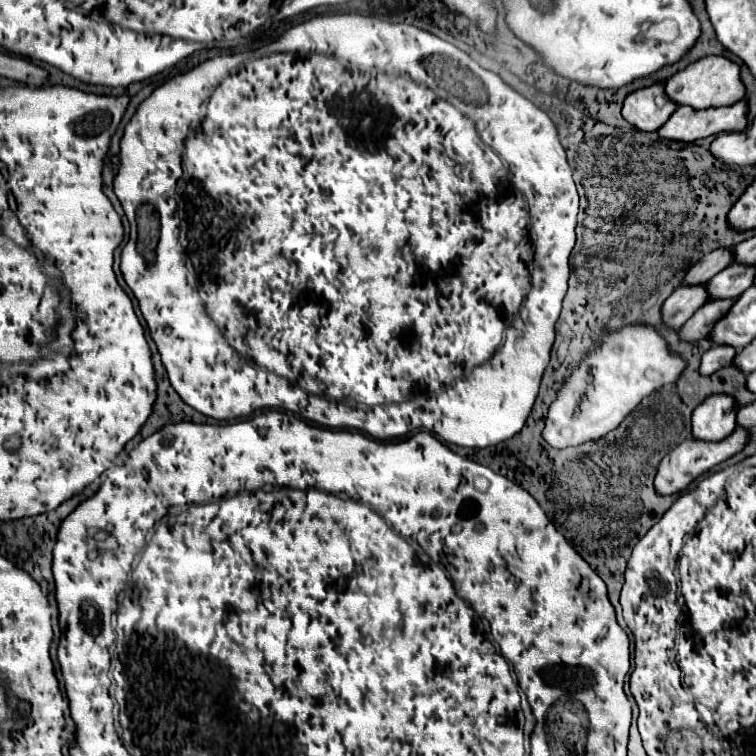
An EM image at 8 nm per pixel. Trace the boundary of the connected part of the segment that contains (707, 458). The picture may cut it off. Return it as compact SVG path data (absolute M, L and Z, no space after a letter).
M737 427L737 431L733 431L729 437L725 437L723 441L717 441L717 443L707 443L707 441L699 441L699 439L689 437L677 449L673 449L669 455L663 457L663 461L659 465L659 471L655 475L653 487L661 495L681 493L681 491L685 491L689 487L689 483L693 479L697 479L699 475L711 471L715 465L719 465L721 461L725 461L725 459L733 457L737 451L741 451L743 445L745 445L745 441L747 441L747 437L745 437L745 429L743 427Z

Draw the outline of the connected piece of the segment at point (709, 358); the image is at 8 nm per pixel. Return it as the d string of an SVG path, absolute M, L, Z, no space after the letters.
M713 345L701 359L701 367L699 373L701 375L711 375L723 367L729 367L733 363L735 357L735 349L729 345Z

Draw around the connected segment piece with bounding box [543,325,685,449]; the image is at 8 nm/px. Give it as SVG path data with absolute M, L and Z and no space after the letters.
M631 325L617 333L605 333L601 345L585 355L553 401L543 429L545 443L553 449L565 449L601 439L613 431L643 397L677 381L683 367L685 361L671 355L667 343L647 325Z

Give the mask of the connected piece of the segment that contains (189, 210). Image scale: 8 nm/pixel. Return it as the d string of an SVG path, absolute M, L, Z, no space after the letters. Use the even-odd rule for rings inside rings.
M341 13L341 15L319 15L319 17L313 17L313 19L309 19L309 21L305 21L305 22L303 22L303 23L301 23L301 24L299 24L299 25L296 25L296 26L294 26L294 27L292 27L292 28L290 28L290 29L289 29L289 30L287 30L287 31L286 31L286 32L284 32L284 33L283 33L283 34L282 34L282 35L281 35L281 36L279 36L279 37L278 37L278 38L277 38L277 39L276 39L276 40L275 40L275 42L277 42L277 49L275 49L275 51L277 51L277 52L278 52L278 53L273 53L273 55L257 55L257 53L253 53L253 61L249 61L249 63L245 63L245 65L241 65L241 67L237 67L237 71L235 71L235 73L231 73L231 75L229 75L229 71L231 71L231 57L213 57L213 59L207 59L207 61L205 61L205 63L201 63L201 65L197 65L197 67L195 67L195 69L191 69L191 71L187 71L187 73L183 73L183 75L177 75L177 77L173 77L173 79L169 79L169 81L167 81L167 83L163 83L163 85L161 85L161 87L157 87L157 89L155 89L155 91L153 91L153 93L151 93L151 95L149 95L149 97L147 97L147 99L145 99L145 101L143 101L143 103L141 103L141 105L139 105L139 107L137 107L137 111L135 111L135 115L133 115L133 117L131 117L131 121L129 121L129 123L127 123L127 127L125 127L125 133L123 133L123 139L121 139L121 165L119 165L119 173L117 173L117 177L115 177L115 193L117 193L117 197L119 197L119 201L121 201L121 203L123 203L123 209L125 209L125 215L126 215L126 217L127 217L127 219L128 219L128 221L129 221L129 223L130 223L130 233L129 233L129 241L127 241L127 245L125 245L125 247L123 247L123 253L121 253L121 273L123 273L123 277L125 277L125 283L127 283L127 285L129 285L129 289L131 289L131 291L133 291L133 295L135 295L135 299L137 299L137 301L139 301L139 309L141 309L141 313L143 313L143 317L145 317L145 321L147 321L147 325L149 325L149 331L151 331L151 339L153 339L153 341L155 341L155 345L157 345L157 349L159 349L159 353L161 353L161 361L163 361L163 365L165 365L165 369L167 369L167 373L169 373L169 379L171 379L171 385L173 385L173 389L175 389L175 391L177 391L177 393L179 393L179 397L181 397L181 399L183 399L183 401L185 401L185 403L187 403L187 405L191 405L191 407L193 407L193 409L197 409L197 411L199 411L199 413L203 413L203 415L207 415L207 417L213 417L213 419L237 419L237 417L243 417L243 415L251 415L251 413L253 413L253 411L257 411L257 409L267 409L267 407L273 407L273 409L283 409L283 411L291 411L291 413L297 413L297 415L299 415L299 417L303 417L303 419L307 419L307 421L313 421L313 423L317 423L317 425L323 425L323 427L333 427L333 429L357 429L357 431L363 431L363 433L367 433L367 435L371 435L371 437L375 437L375 439L383 439L383 441L385 441L385 439L393 439L393 437L403 437L403 435L407 435L407 431L413 431L413 429L419 429L419 427L421 427L421 429L427 429L427 431L431 431L431 433L435 433L435 435L439 435L439 437L441 437L441 439L443 439L443 441L447 441L447 443L453 443L453 445L459 445L459 447L471 447L471 449L483 449L483 447L489 447L489 445L499 445L499 443L503 443L503 441L507 441L507 439L511 439L511 437L513 437L513 435L515 435L515 433L519 433L519 431L521 431L521 427L523 427L523 425L525 425L525 419L527 419L527 417L529 417L529 413L531 413L531 407L533 407L533 403L535 403L535 397L537 397L537 391L539 391L539 383L541 383L541 377L543 377L543 371L545 371L545 367L547 367L547 365L549 365L549 355L551 355L551 347L553 347L553 341L555 341L555 323L557 323L557 319L559 319L559 313L561 313L561 303L563 303L563 297L565 297L565 293L567 293L567 279L569 279L569 255L571 255L571 251L573 251L573 245L575 245L575 225L577 225L577 209L579 209L579 195L577 195L577 189L575 189L575 183L573 183L573 177L571 177L571 167L569 167L569 163L567 163L567 157L565 157L565 149L563 149L563 147L561 147L561 143L559 143L559 137L557 137L557 129L555 129L555 125L553 125L553 121L551 121L551 119L549 119L549 117L547 117L547 113L545 113L545 111L541 111L541 109L539 109L539 107L537 107L537 105L533 105L533 103L531 103L531 101L529 101L529 99L525 99L525 97L523 97L523 95L519 95L519 93L517 93L517 91L515 91L515 89L511 89L511 87L509 87L509 85L507 85L507 83L505 83L505 81L503 81L503 79L501 79L501 77L499 77L499 75L497 75L497 73L493 73L493 71L489 71L489 69L483 69L483 67L481 67L481 65L479 65L479 63L477 63L477 61L473 61L473 59L471 59L471 57L469 57L469 55L467 55L467 53L465 53L465 51L461 51L461 49L457 49L457 47L455 47L455 45L451 45L451 43L445 43L445 41L441 41L441 39L437 39L437 35L433 35L433 33L429 33L429 31L423 31L423 29L417 29L417 27L413 27L413 25L407 25L407 23L389 23L389 21L383 21L383 19L377 19L377 17L367 17L367 15L357 15L357 13ZM323 53L327 53L327 55L335 55L335 57L337 57L337 59L343 59L343 61L349 61L349 63L351 63L351 65L359 65L359 67L365 67L365 69L379 69L379 71L387 71L387 73L403 73L403 71L405 71L405 73L407 73L407 75L409 75L409 77L411 77L411 79L409 79L409 77L401 77L401 75L385 75L385 73L375 73L375 75L369 75L369 73L361 73L361 71L355 71L355 69L347 69L347 67L343 67L343 65L341 65L341 63L339 63L339 61L337 61L337 59L335 59L335 57L325 57L325 55L323 55ZM205 99L209 99L209 103L207 103L207 115L205 115L205 119L203 119L203 121L201 121L201 125L200 125L200 124L199 124L199 120L197 120L197 119L200 119L200 120L201 120L201 115L199 115L199 107L201 107L201 103L203 103L203 101L205 101ZM497 155L499 155L499 157L501 157L501 159L511 159L511 161L509 161L509 169L511 169L511 173L513 173L513 181L511 181L511 173L509 173L509 169L507 169L507 167L505 167L505 165L503 165L503 161L501 161L501 159L499 159L499 157L497 157ZM519 189L521 189L521 191L523 191L523 193L525 193L525 195L527 195L527 201L529 201L529 213L527 213L527 205L525 205L525 199L523 199L523 193L521 193L521 191L519 191ZM141 203L153 203L153 205L155 205L155 207L157 207L157 211L159 211L159 219L161 219L161 235L159 235L159 245L157 245L157 257L145 257L145 259L143 259L143 257L141 257L141 255L139 255L139 253L137 253L137 247L135 247L135 243L137 243L137 223L135 223L135 215L137 215L137 209L139 209L139 205L141 205ZM180 223L181 223L181 227L183 227L183 233L185 233L185 250L184 250L184 248L183 248L183 247L182 247L182 246L181 246L181 244L180 244L180 243L179 243L179 232L180 232L180 229L179 229L179 225L180 225ZM199 295L201 295L201 299L203 299L203 303L205 303L205 309L207 309L207 313L209 313L209 317L211 317L211 319L213 319L213 321L215 321L215 323L213 323L213 321L209 321L209 317L205 317L205 311L203 311L203 307L199 307L199 303L201 303L201 299L199 299ZM239 353L241 353L241 355L243 355L243 357L253 357L253 365L249 365L249 361L243 361L243 357L241 357L241 355L239 355Z

